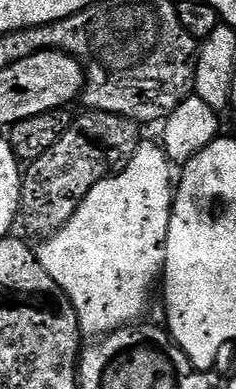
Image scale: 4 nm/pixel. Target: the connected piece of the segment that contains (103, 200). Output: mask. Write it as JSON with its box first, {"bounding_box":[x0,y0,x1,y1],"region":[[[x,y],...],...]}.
{"bounding_box":[37,95,219,339],"region":[[[192,95],[183,100],[170,115],[164,120],[163,126],[163,147],[154,145],[153,142],[147,139],[140,140],[137,151],[133,155],[133,159],[129,159],[129,163],[124,167],[111,174],[110,177],[101,179],[101,183],[97,183],[89,191],[89,195],[85,195],[82,201],[79,202],[77,211],[73,215],[73,219],[69,219],[69,223],[65,223],[65,227],[61,227],[56,233],[52,233],[50,237],[40,240],[37,245],[37,252],[39,254],[39,262],[41,267],[45,267],[45,271],[49,271],[49,275],[53,275],[53,283],[57,283],[57,287],[61,287],[61,291],[73,303],[73,307],[77,311],[77,319],[79,320],[79,331],[84,338],[87,339],[102,339],[108,333],[116,333],[132,323],[138,322],[139,317],[143,313],[143,308],[147,305],[147,296],[151,293],[151,284],[156,284],[157,278],[163,271],[163,256],[167,253],[167,236],[169,235],[169,223],[171,222],[171,207],[173,204],[173,173],[171,177],[171,160],[177,162],[177,165],[184,165],[189,158],[192,158],[197,151],[203,150],[209,143],[218,136],[219,119],[218,112],[207,105],[205,101],[198,96]]]}

